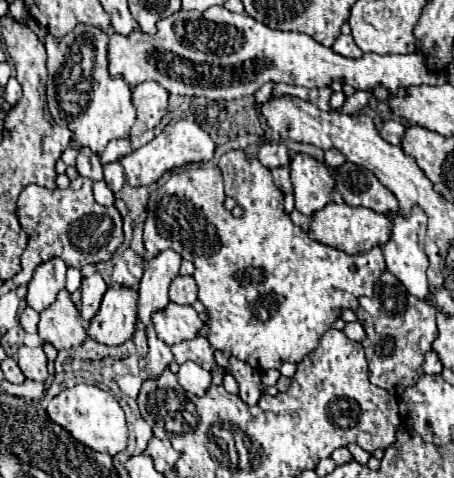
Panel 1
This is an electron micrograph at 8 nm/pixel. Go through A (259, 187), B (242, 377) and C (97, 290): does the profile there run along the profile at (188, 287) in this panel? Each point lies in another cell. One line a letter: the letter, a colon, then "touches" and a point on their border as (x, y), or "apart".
A: touches (196, 285)
B: apart
C: apart

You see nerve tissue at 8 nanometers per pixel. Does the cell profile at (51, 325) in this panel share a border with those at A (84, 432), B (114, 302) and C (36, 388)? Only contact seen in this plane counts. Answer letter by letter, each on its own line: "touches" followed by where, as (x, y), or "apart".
A: apart
B: touches (86, 330)
C: apart

